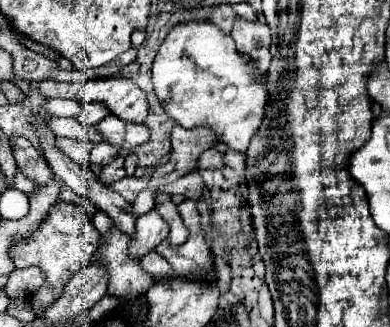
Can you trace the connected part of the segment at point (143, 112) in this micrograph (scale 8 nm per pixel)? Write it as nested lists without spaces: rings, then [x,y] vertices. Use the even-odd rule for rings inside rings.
[[[110,77],[110,79],[94,79],[94,81],[82,81],[82,83],[62,83],[62,81],[52,81],[52,79],[44,79],[38,83],[38,89],[44,97],[52,99],[76,99],[82,105],[88,103],[102,103],[104,107],[110,109],[112,115],[116,115],[118,119],[126,121],[126,123],[144,123],[146,115],[148,115],[148,99],[146,93],[132,83],[130,79],[124,77]]]

